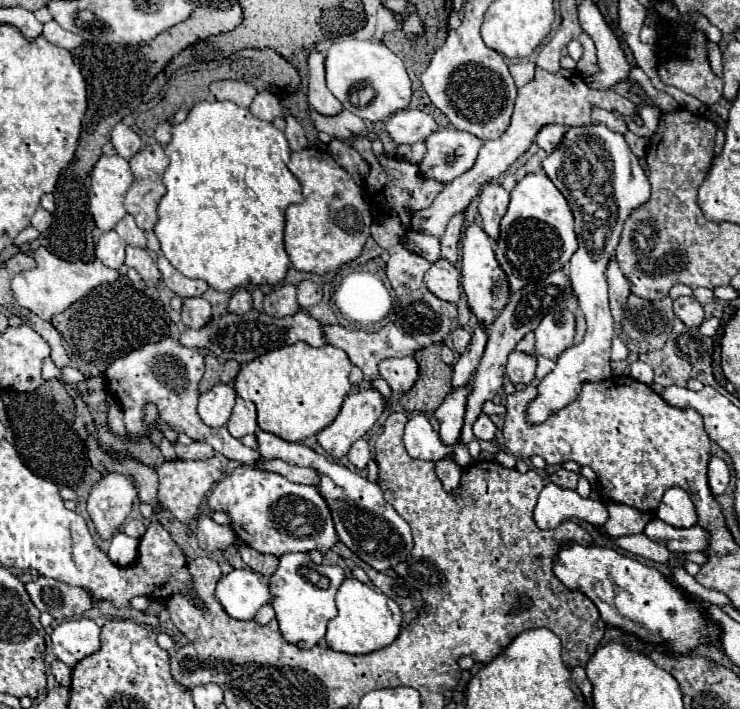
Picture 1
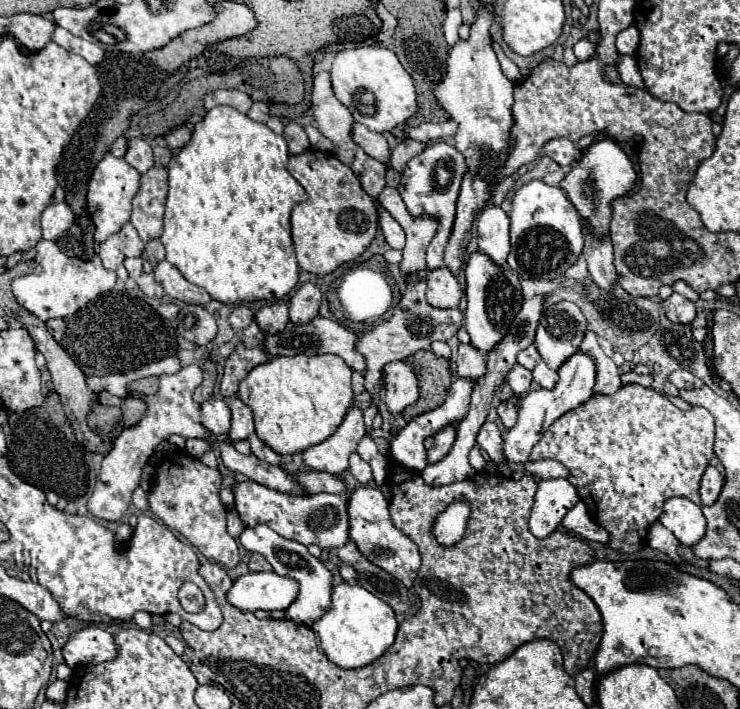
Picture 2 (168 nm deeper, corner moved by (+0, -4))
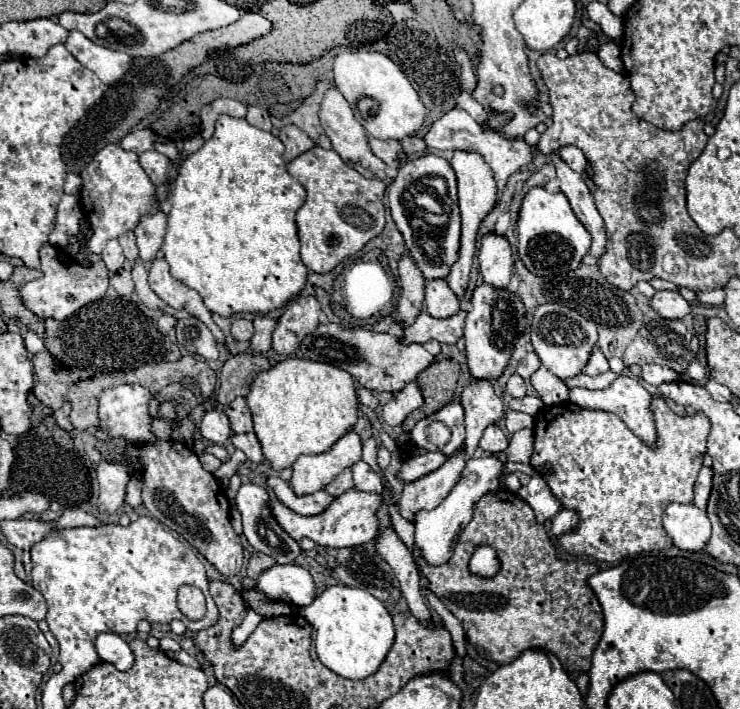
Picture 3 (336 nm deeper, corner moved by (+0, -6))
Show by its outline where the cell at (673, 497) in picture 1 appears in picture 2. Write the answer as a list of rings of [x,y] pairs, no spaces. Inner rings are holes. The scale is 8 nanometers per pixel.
[[[669,498],[659,520],[683,546],[691,546],[705,536],[705,516],[701,508],[687,498]]]

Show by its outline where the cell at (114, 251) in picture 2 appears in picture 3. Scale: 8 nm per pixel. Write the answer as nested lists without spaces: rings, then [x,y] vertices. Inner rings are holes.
[[[109,240],[109,242],[107,242],[107,246],[105,246],[103,252],[101,252],[101,258],[103,258],[103,262],[107,264],[109,272],[117,272],[117,270],[123,266],[123,262],[125,262],[125,256],[123,256],[121,246],[119,246],[117,240]]]

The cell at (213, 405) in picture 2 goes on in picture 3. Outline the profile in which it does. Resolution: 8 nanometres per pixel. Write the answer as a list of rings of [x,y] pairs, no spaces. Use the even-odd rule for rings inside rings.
[[[207,410],[203,420],[201,420],[199,430],[201,430],[201,436],[207,442],[213,442],[213,444],[219,444],[219,446],[223,446],[231,436],[229,418],[219,410]]]

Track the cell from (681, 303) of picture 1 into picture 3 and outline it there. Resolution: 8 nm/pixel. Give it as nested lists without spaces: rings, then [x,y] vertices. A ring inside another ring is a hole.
[[[657,290],[651,298],[651,308],[659,312],[659,316],[665,320],[679,320],[691,310],[689,302],[679,292],[671,290]]]

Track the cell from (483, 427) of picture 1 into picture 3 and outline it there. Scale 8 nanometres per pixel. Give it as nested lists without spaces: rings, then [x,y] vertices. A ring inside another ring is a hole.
[[[491,424],[491,426],[485,430],[483,438],[481,438],[481,448],[483,448],[485,452],[491,452],[491,454],[495,454],[495,452],[499,452],[499,450],[505,450],[507,444],[509,444],[509,440],[507,440],[505,432],[503,432],[499,426],[495,426],[495,424]]]

